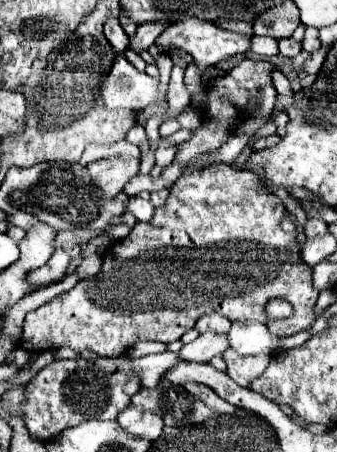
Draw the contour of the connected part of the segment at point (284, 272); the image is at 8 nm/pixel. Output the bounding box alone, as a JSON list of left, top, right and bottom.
[20,164,320,356]

